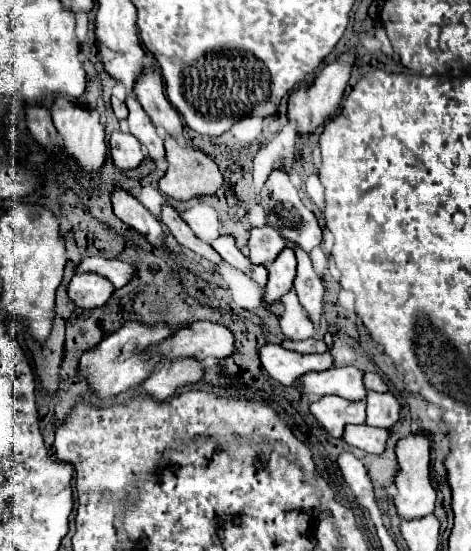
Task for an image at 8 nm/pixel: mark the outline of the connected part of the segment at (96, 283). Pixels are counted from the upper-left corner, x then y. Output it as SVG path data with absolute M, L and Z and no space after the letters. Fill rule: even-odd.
M76 274L66 286L68 298L78 308L98 308L112 296L114 286L98 274Z

